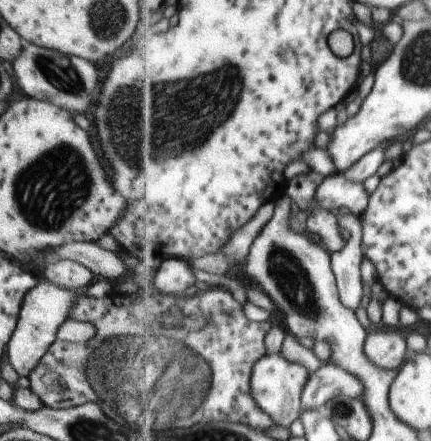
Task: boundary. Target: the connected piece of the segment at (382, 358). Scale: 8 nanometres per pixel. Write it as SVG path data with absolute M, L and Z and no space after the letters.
M378 329L368 335L364 350L375 365L396 371L396 369L401 369L403 363L406 363L409 350L413 347L408 339L403 337L399 331Z

